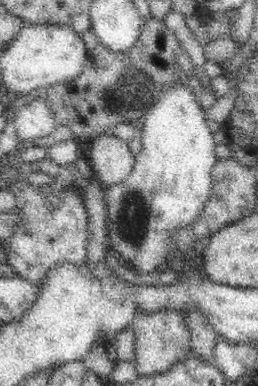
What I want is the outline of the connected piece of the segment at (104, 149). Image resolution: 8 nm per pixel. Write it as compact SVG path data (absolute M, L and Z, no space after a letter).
M111 133L100 135L85 150L93 178L104 189L122 185L130 176L135 158L122 139Z

